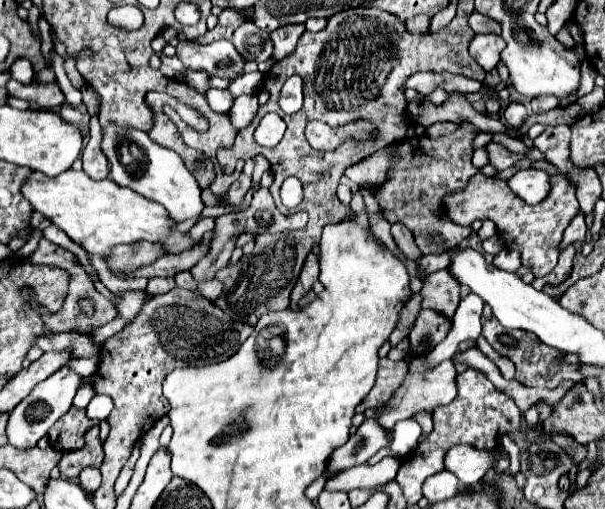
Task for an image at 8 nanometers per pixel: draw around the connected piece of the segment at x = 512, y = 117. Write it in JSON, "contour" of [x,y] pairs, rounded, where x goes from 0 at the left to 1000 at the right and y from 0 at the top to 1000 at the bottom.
{"contour":[[[843,200],[840,212],[833,216],[833,228],[836,228],[836,244],[840,244],[840,248],[860,251],[873,224],[869,224],[869,212],[866,212],[860,200]]]}

